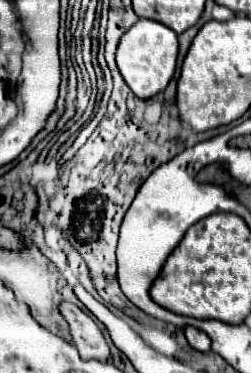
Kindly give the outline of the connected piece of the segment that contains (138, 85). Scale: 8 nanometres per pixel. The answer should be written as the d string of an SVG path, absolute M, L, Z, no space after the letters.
M138 20L122 38L116 52L116 64L120 74L124 76L130 90L148 100L166 90L168 82L174 78L176 72L176 58L178 58L178 38L176 34L160 22L154 20Z

